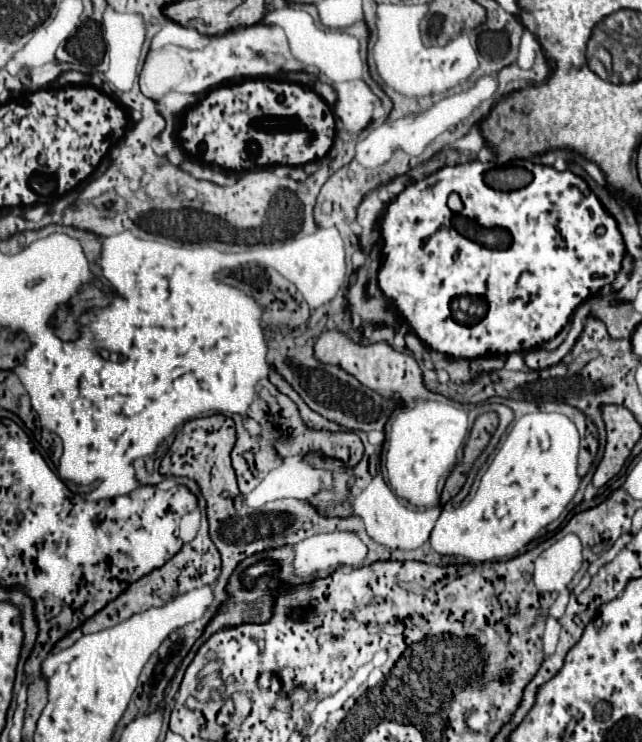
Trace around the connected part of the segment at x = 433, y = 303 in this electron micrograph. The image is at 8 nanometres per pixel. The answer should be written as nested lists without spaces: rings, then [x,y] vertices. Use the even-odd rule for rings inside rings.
[[[470,161],[470,163],[462,163],[456,167],[444,167],[432,175],[428,175],[422,181],[416,181],[412,185],[408,185],[386,209],[386,213],[382,215],[382,237],[384,237],[384,247],[382,247],[382,267],[378,273],[378,283],[380,289],[394,299],[396,309],[410,321],[414,333],[434,351],[450,355],[450,357],[464,357],[464,359],[476,359],[476,357],[484,357],[486,353],[498,353],[498,355],[510,355],[510,353],[526,353],[528,349],[536,349],[542,347],[546,341],[554,339],[564,325],[570,321],[574,309],[578,305],[582,305],[590,293],[598,293],[604,289],[604,285],[612,285],[616,275],[622,269],[622,259],[626,255],[624,249],[624,239],[622,233],[618,229],[616,219],[604,209],[604,205],[600,203],[600,199],[590,191],[588,183],[574,175],[572,171],[556,171],[554,167],[546,167],[546,165],[534,165],[530,161],[526,161],[526,169],[532,173],[532,181],[522,187],[522,189],[514,189],[514,191],[498,191],[492,189],[490,185],[486,185],[484,175],[488,171],[488,165],[480,163],[480,161]],[[456,191],[462,197],[464,209],[462,213],[454,213],[448,219],[448,193]]]

